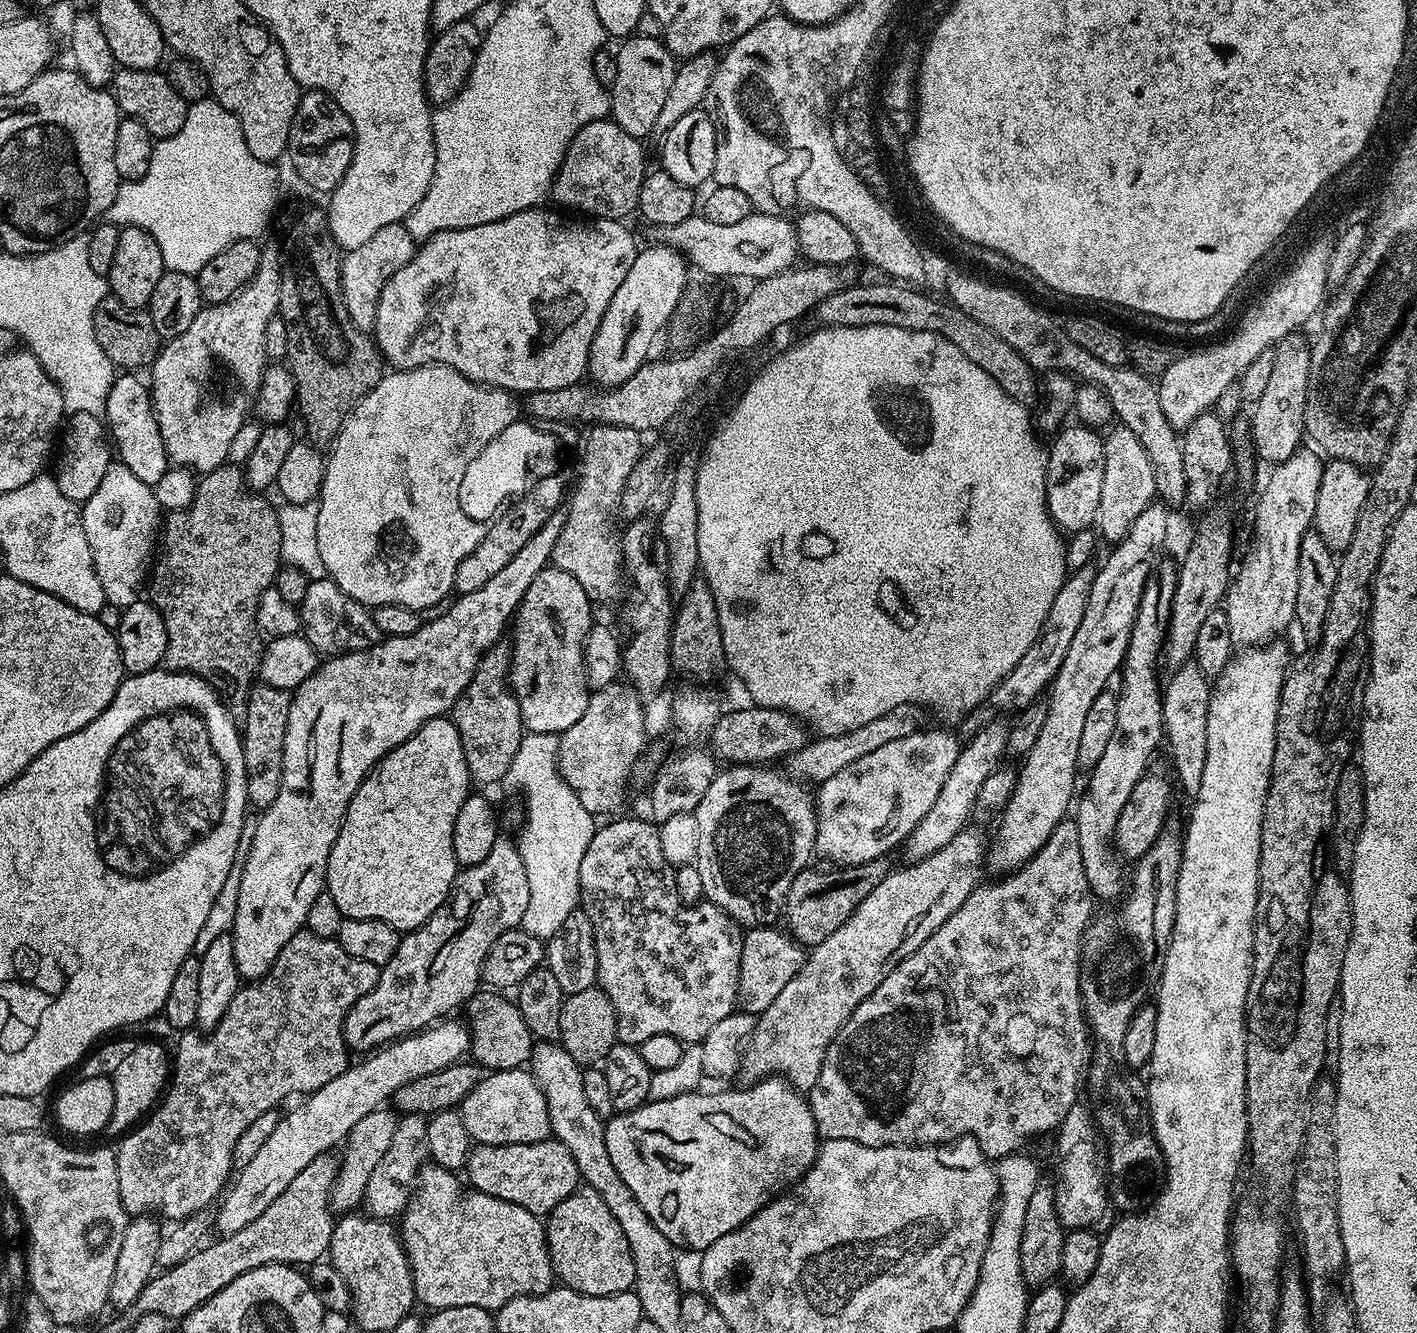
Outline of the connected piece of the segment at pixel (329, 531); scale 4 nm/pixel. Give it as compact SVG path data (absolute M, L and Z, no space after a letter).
M433 364L427 368L389 371L381 376L374 390L370 390L357 402L355 410L346 418L342 430L331 445L332 453L327 453L324 480L318 495L318 551L327 575L346 594L350 594L350 598L354 598L369 610L378 606L406 606L413 608L415 612L423 613L424 608L432 608L440 603L443 605L453 595L454 574L458 574L458 566L462 566L462 562L476 549L478 542L482 542L486 531L483 523L472 520L469 514L463 513L462 506L459 505L459 486L470 462L478 457L483 448L498 437L502 430L506 430L518 420L516 400L517 397L513 393L505 392L503 388L476 384L458 370L442 364Z

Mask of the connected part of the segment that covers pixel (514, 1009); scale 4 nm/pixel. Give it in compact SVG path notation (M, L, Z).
M481 990L468 1001L467 1023L470 1027L470 1056L485 1070L510 1070L524 1068L532 1059L534 1037L519 1012L516 1002L507 1000L507 995L492 990Z

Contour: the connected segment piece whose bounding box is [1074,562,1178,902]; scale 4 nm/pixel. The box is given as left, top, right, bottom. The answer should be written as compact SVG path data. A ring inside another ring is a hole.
M1164 562L1159 565L1154 578L1148 582L1139 606L1138 618L1134 622L1134 630L1130 634L1130 646L1124 655L1124 685L1118 688L1117 732L1112 734L1102 758L1087 773L1088 789L1085 790L1084 797L1082 792L1074 804L1074 819L1078 826L1078 850L1082 850L1086 882L1092 890L1093 897L1099 899L1101 896L1104 900L1116 902L1125 895L1125 865L1118 859L1115 849L1118 818L1122 818L1122 810L1125 809L1130 794L1134 794L1134 786L1138 786L1138 782L1149 771L1148 763L1151 762L1160 740L1162 744L1165 739L1162 680L1160 682L1156 667L1159 666L1160 660L1162 664L1162 653L1166 648L1177 577L1177 565Z

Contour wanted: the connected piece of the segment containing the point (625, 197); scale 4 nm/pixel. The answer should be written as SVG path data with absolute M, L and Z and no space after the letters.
M611 118L590 122L582 130L578 130L578 134L566 150L562 166L556 171L556 177L552 183L551 199L553 201L556 199L561 204L559 205L561 209L573 208L576 211L573 213L583 214L588 218L619 221L628 218L624 216L637 211L642 182L646 175L644 148L640 144L643 143L637 137L626 134L626 130L622 130L622 126L618 126Z

